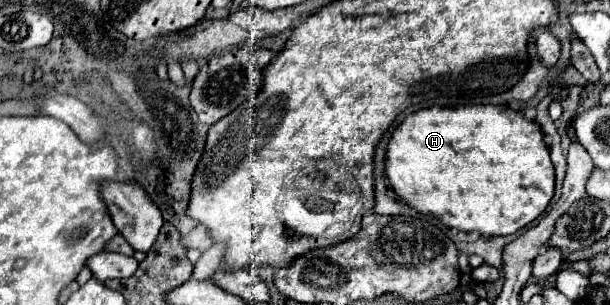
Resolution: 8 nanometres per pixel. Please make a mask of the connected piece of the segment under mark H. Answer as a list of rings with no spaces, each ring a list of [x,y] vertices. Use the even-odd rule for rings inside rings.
[[[462,106],[462,108],[426,108],[410,114],[392,134],[388,146],[386,146],[386,178],[396,192],[398,200],[408,204],[420,214],[432,214],[448,228],[456,228],[462,232],[478,232],[482,236],[508,236],[518,232],[520,228],[528,226],[532,220],[536,220],[548,206],[548,202],[554,196],[554,172],[552,162],[548,156],[548,148],[544,144],[544,134],[540,132],[540,126],[532,120],[526,120],[518,110],[512,110],[510,106]]]

